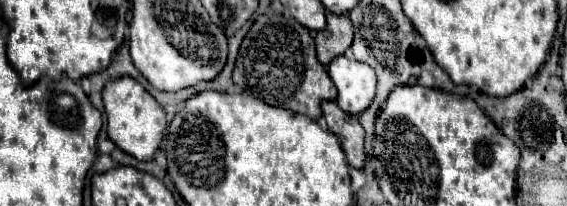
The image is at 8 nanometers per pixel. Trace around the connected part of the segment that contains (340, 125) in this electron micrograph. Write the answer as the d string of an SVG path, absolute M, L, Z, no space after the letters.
M323 102L321 110L323 110L323 118L327 120L329 130L339 138L349 166L363 168L365 130L361 128L361 124L351 114L345 114L343 110L339 110L335 102Z

